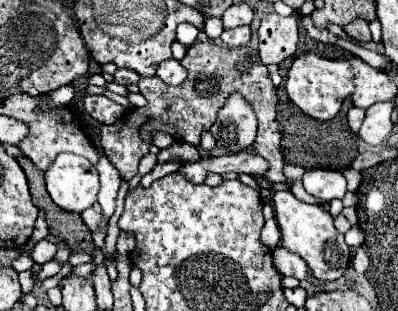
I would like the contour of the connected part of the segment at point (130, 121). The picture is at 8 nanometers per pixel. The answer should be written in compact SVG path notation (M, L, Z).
M195 43L187 49L187 55L183 57L183 65L187 67L189 75L177 87L163 83L157 75L141 77L139 91L141 95L145 95L147 105L135 107L117 123L101 127L103 153L117 167L119 175L125 181L137 175L139 159L149 153L149 147L153 145L153 135L157 131L169 133L171 137L175 137L175 141L191 143L197 147L203 131L211 129L219 109L223 109L229 95L241 93L243 99L253 107L259 119L259 133L255 143L249 147L249 151L269 161L269 171L265 173L269 181L285 181L285 173L283 173L285 157L279 145L281 133L279 133L279 121L277 121L277 89L269 77L267 65L263 65L259 59L259 53L253 51L251 47L229 49L229 47L211 45L211 43Z

